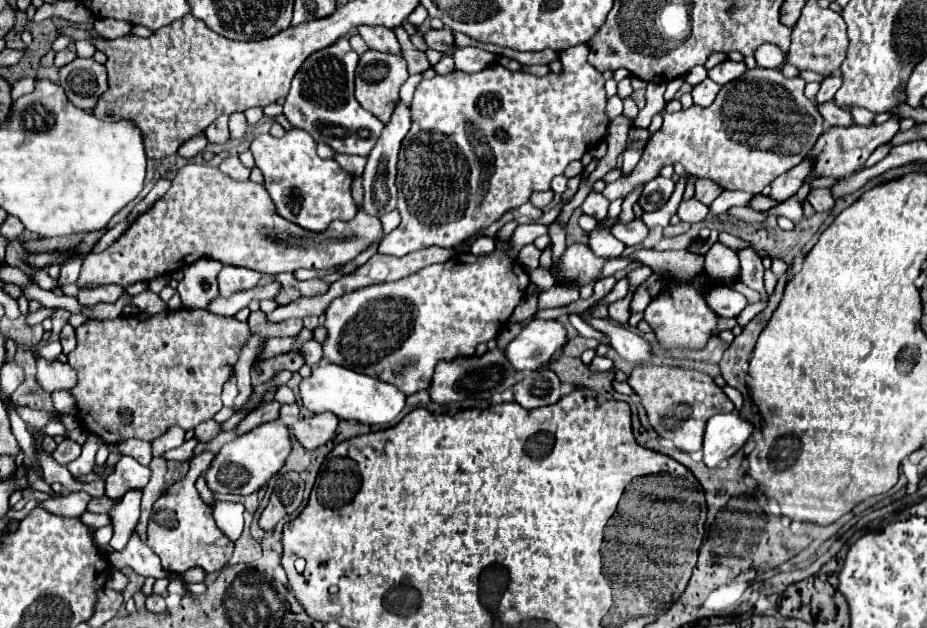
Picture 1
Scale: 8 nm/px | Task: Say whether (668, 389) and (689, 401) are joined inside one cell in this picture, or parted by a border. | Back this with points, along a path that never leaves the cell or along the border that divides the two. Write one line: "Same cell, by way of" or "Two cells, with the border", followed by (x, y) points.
Same cell, by way of (677, 395)

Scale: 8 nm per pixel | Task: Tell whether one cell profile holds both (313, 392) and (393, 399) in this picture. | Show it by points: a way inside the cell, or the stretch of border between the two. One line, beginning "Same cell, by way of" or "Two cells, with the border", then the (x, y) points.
Same cell, by way of (353, 397)

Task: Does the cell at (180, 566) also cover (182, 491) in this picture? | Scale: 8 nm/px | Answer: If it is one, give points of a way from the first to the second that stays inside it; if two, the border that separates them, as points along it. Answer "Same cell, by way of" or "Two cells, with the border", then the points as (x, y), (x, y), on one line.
Same cell, by way of (185, 547)

